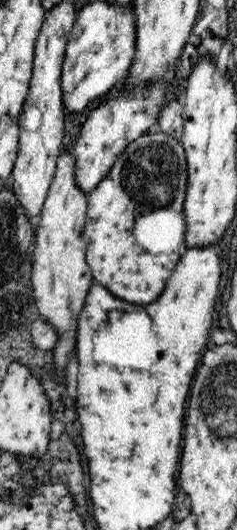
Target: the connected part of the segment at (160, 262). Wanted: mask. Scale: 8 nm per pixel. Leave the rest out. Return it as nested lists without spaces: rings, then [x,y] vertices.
[[[158,128],[151,129],[145,132],[141,137],[135,139],[134,142],[128,143],[125,150],[119,154],[115,160],[111,171],[106,175],[106,178],[98,183],[98,186],[89,193],[88,204],[86,211],[86,222],[84,225],[83,235],[86,240],[86,263],[92,272],[92,277],[95,281],[99,281],[102,287],[105,287],[115,298],[146,307],[151,302],[154,302],[159,295],[164,293],[167,285],[167,279],[170,279],[175,267],[179,263],[179,259],[187,253],[189,249],[184,245],[186,239],[186,219],[182,216],[183,205],[185,201],[187,187],[187,160],[185,150],[183,149],[182,140],[175,139],[169,134],[165,134],[163,130]]]

